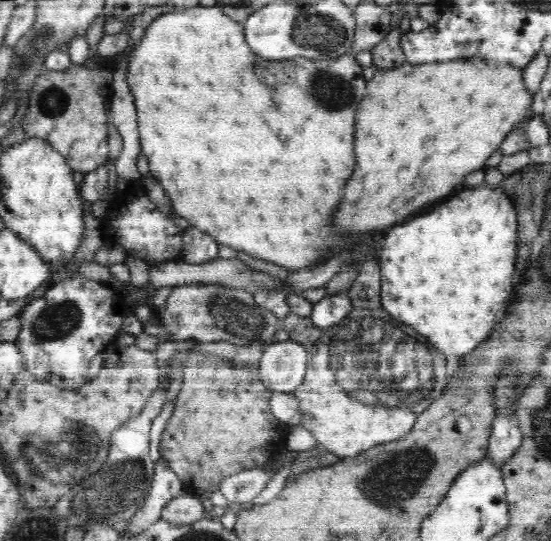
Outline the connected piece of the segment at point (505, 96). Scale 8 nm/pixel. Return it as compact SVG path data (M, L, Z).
M457 57L455 60L441 61L440 63L425 63L412 65L407 62L387 69L378 69L374 77L367 81L365 96L361 99L357 116L357 172L353 172L353 180L349 180L349 188L345 188L345 204L341 204L341 212L337 212L337 224L341 228L353 228L353 232L365 232L373 228L385 228L393 226L395 222L401 222L409 214L417 212L421 206L448 196L453 189L464 183L467 174L483 168L492 156L497 152L506 139L513 131L521 131L527 135L526 125L532 119L531 104L533 104L533 93L527 91L523 83L524 69L520 69L512 64L489 64L484 58L480 57Z

